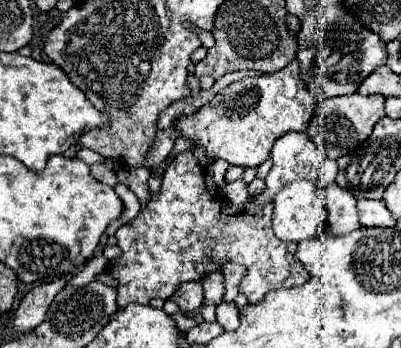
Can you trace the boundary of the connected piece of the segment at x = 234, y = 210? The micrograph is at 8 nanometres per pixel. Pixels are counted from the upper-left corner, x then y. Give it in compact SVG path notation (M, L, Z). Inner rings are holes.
M191 150L179 152L171 166L167 168L161 190L157 196L151 198L145 210L137 214L135 220L121 226L117 230L117 240L121 248L121 258L109 262L109 272L119 280L119 306L127 306L131 302L149 304L151 298L171 298L181 284L185 282L203 282L215 272L223 272L223 266L227 262L235 262L245 266L245 276L241 278L239 290L247 296L251 304L257 304L267 292L275 288L289 288L289 286L301 286L307 282L307 272L301 266L301 262L295 258L297 244L295 242L283 242L273 236L271 230L271 214L273 214L273 202L259 204L257 200L247 200L245 204L233 204L225 198L219 198L215 194L209 194L205 186L205 170L199 166L197 158Z

